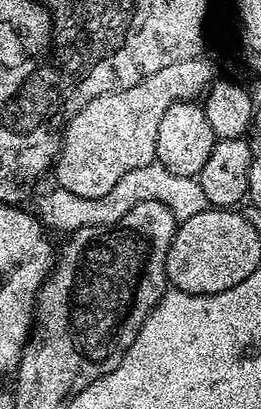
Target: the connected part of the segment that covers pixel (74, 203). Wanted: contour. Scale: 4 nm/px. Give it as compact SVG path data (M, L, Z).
M153 162L150 166L138 166L138 170L130 170L130 174L118 178L114 190L97 200L87 200L76 196L70 190L56 186L53 192L48 192L40 200L38 216L49 229L57 228L63 234L71 234L77 228L87 228L90 224L107 224L126 214L138 202L153 200L162 202L172 211L176 221L194 218L194 214L202 214L210 205L206 194L202 194L202 186L195 176L183 177L174 174L166 166Z

